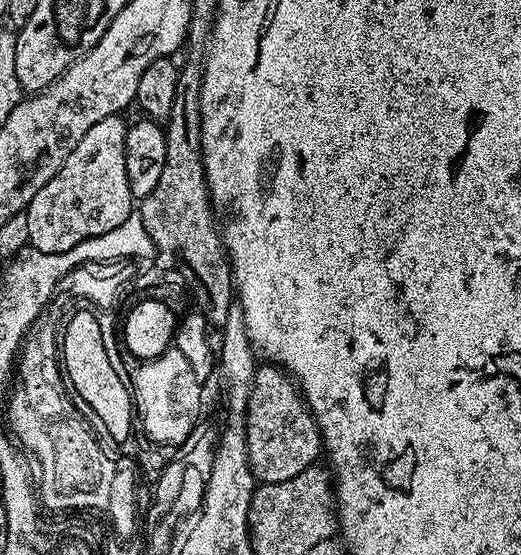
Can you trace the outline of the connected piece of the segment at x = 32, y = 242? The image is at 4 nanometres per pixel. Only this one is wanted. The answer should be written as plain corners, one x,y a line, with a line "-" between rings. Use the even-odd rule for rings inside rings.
119,114
98,120
78,148
66,156
66,164
30,200
28,246
38,252
69,252
91,237
118,228
134,212
134,199
126,176
126,132
129,123

